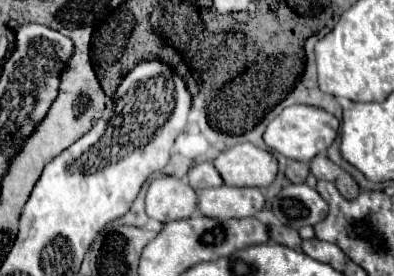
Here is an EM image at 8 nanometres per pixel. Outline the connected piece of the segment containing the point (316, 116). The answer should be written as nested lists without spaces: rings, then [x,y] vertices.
[[[291,105],[287,109],[283,109],[265,129],[265,143],[269,149],[273,149],[275,153],[281,153],[289,159],[295,161],[311,161],[315,155],[319,155],[321,151],[327,151],[329,145],[335,141],[339,133],[339,119],[321,109],[321,107],[311,107],[311,105]]]

